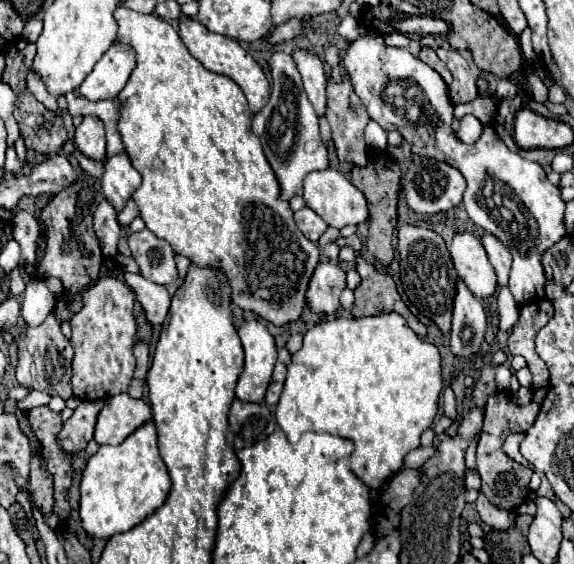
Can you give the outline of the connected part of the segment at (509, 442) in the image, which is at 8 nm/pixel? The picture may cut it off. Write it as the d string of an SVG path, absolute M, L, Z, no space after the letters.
M522 433L510 434L506 438L502 449L506 454L508 454L508 456L510 456L510 458L512 458L512 460L516 460L516 462L520 462L520 464L524 464L524 466L526 466L528 462L526 462L526 460L522 458L522 454L520 454L520 442L522 442L524 437L525 436Z

